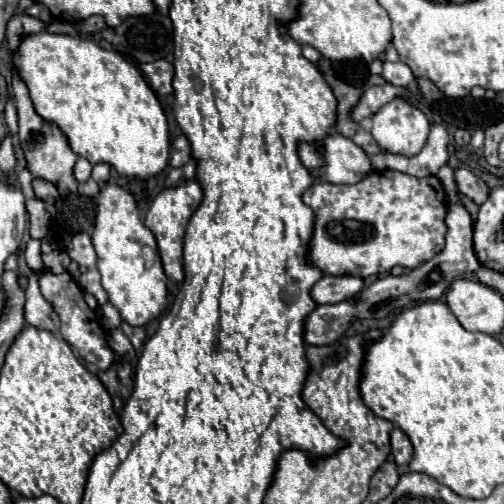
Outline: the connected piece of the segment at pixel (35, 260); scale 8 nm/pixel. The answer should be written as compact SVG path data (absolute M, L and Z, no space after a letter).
M30 239L26 244L24 256L25 261L31 270L40 271L43 269L40 240Z

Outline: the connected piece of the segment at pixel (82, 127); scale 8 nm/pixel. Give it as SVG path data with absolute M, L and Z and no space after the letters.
M39 32L37 36L25 36L21 40L11 62L19 68L21 78L29 86L35 110L67 134L75 154L87 158L91 164L105 162L113 166L119 176L151 178L167 166L169 126L165 126L165 112L139 68L121 53L101 48L89 36Z

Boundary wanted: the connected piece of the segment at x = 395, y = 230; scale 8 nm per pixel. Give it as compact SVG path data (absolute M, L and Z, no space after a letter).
M397 170L371 172L357 184L337 186L315 182L303 202L315 212L315 232L309 260L331 276L361 276L389 272L393 266L415 268L445 244L447 194L435 176L415 178Z

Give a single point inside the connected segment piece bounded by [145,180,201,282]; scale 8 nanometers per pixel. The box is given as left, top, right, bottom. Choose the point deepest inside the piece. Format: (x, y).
(167, 218)

